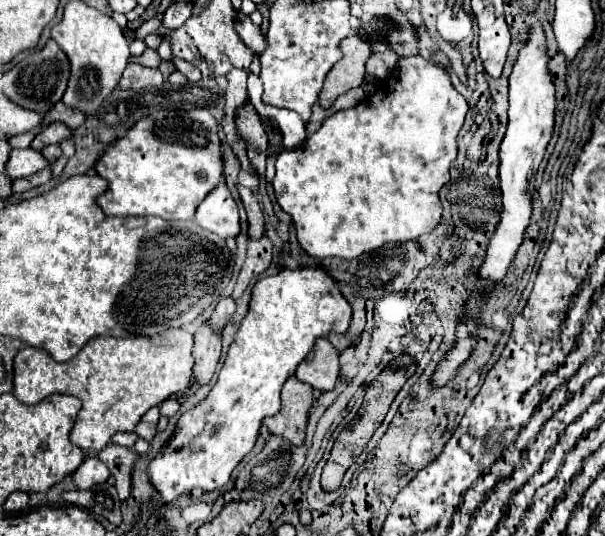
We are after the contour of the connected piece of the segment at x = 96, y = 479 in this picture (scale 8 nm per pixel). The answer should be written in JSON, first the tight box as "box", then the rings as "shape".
{"box":[72,457,110,489],"shape":[[[88,457],[72,475],[78,489],[88,489],[96,483],[104,483],[108,479],[110,471],[98,457]]]}

